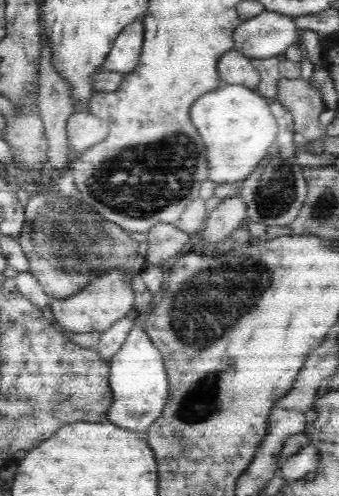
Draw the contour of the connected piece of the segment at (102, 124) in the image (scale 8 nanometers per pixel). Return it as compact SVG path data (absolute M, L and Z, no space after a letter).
M77 110L66 124L67 139L74 154L104 141L110 131L108 121L95 116L89 110Z

